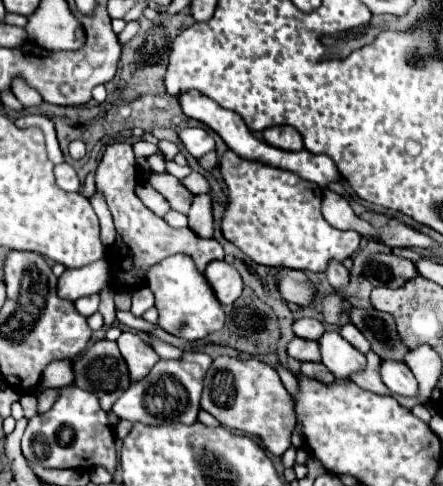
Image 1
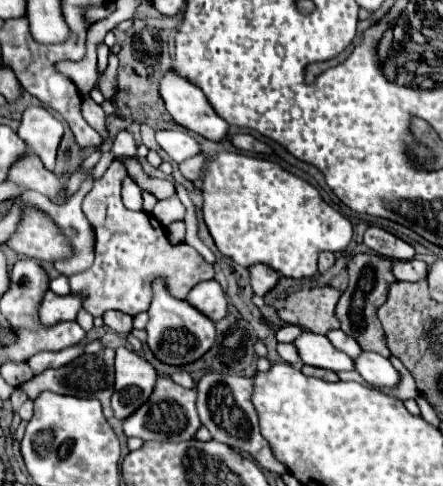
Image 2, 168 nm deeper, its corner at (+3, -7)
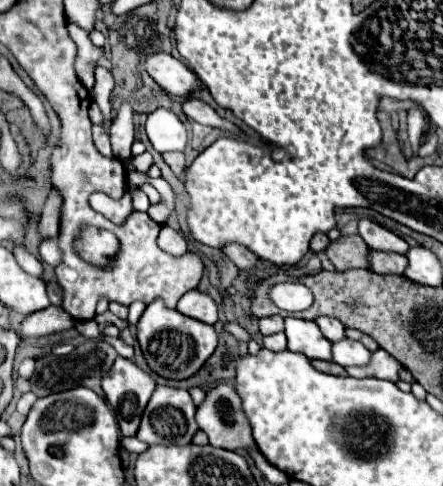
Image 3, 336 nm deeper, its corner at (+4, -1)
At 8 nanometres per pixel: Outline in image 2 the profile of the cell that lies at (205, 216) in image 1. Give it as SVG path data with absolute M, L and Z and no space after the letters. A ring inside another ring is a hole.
M172 195L172 197L164 199L164 201L158 201L156 207L154 207L154 211L152 211L152 215L154 215L164 227L168 227L168 225L174 223L174 221L182 221L182 219L184 219L184 213L186 213L186 209L184 209L182 201L178 199L178 195Z

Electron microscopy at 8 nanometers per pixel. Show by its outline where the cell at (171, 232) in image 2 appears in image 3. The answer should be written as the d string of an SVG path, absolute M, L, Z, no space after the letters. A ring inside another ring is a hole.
M163 225L161 227L161 233L159 233L157 243L159 243L159 247L163 251L167 251L171 255L183 255L187 251L185 237L179 231L175 231L173 227L169 227L169 225Z

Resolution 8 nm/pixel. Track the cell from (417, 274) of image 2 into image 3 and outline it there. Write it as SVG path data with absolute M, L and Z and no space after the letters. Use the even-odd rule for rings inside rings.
M371 251L369 253L369 263L375 273L395 273L403 275L405 265L409 265L405 255L399 253L383 253L383 251Z

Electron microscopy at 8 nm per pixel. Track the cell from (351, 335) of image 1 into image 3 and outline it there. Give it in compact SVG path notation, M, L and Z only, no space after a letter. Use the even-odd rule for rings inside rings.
M317 317L315 323L319 325L321 333L329 341L341 341L341 339L345 339L345 327L341 325L339 319L333 319L333 317Z

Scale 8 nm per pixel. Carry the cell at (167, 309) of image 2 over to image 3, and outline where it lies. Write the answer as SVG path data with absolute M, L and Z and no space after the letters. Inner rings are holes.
M161 299L147 305L137 323L137 339L149 367L167 379L187 379L207 361L217 347L217 333L213 325L185 317L175 309L167 309Z

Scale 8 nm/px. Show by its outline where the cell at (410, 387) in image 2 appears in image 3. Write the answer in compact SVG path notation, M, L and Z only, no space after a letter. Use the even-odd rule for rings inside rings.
M377 349L367 367L349 367L345 371L351 377L377 377L377 379L387 379L397 383L401 369L403 365L393 355L387 355L387 351Z

